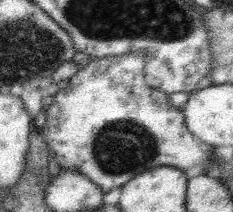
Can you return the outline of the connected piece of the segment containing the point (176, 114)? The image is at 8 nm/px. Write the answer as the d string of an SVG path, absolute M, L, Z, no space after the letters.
M140 52L92 58L68 80L66 89L55 95L54 102L48 107L45 124L39 130L60 169L81 173L103 192L121 187L136 174L160 166L180 167L182 171L192 167L210 167L212 147L204 145L188 131L184 114L170 104L170 95L146 84L144 63L145 55Z

